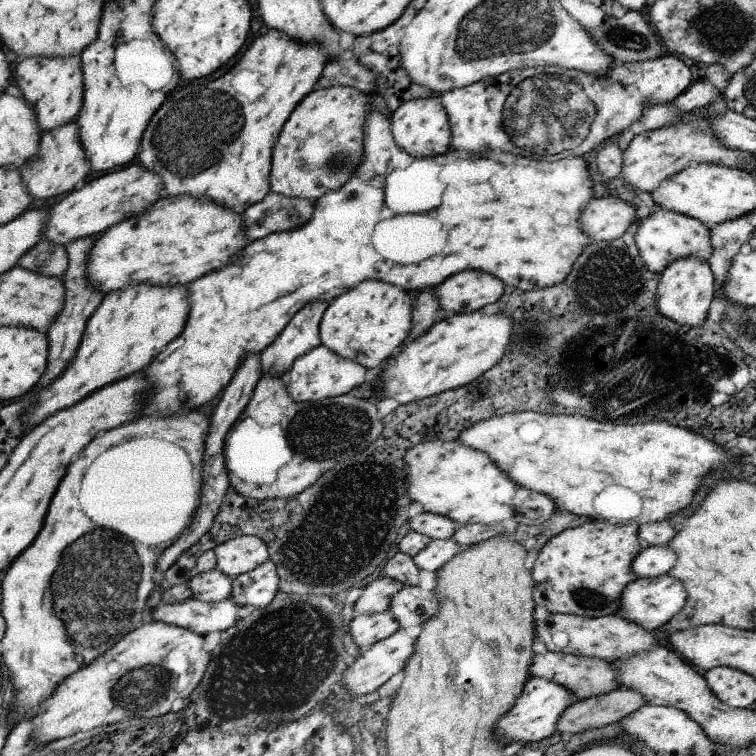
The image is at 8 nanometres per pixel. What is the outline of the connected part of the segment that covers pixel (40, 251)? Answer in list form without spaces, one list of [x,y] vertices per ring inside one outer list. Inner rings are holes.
[[[41,240],[33,250],[29,250],[19,264],[25,270],[31,270],[35,274],[43,274],[43,276],[51,276],[51,278],[61,278],[69,266],[69,258],[67,258],[67,250],[61,244],[53,244],[53,242],[45,242]]]

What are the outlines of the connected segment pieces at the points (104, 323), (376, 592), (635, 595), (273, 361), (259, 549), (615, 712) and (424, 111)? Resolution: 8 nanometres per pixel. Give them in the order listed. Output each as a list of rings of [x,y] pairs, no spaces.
[[[131,284],[127,290],[105,294],[101,306],[87,322],[85,334],[81,338],[83,346],[79,346],[79,358],[75,356],[69,368],[51,386],[39,392],[29,414],[25,416],[27,432],[31,432],[51,414],[57,414],[63,408],[67,410],[67,406],[73,406],[87,394],[115,380],[131,376],[137,370],[143,370],[169,340],[181,334],[187,312],[187,286]]]
[[[379,578],[369,582],[365,588],[361,588],[363,594],[359,596],[359,602],[355,602],[351,614],[383,614],[391,606],[391,598],[395,592],[401,590],[401,584],[393,578]]]
[[[669,574],[657,576],[657,578],[647,578],[647,580],[633,580],[631,584],[627,584],[623,588],[621,606],[619,606],[617,616],[625,618],[627,622],[637,624],[639,628],[643,628],[647,632],[653,632],[655,628],[669,622],[669,618],[675,616],[685,606],[685,600],[687,600],[687,592],[685,592],[683,584],[675,578],[671,578]]]
[[[321,300],[303,306],[303,310],[291,318],[291,326],[287,326],[287,330],[283,330],[283,334],[261,352],[261,370],[285,378],[287,370],[299,356],[315,350],[321,344],[319,318],[323,318],[325,308],[327,304]]]
[[[239,536],[227,540],[213,548],[215,552],[215,570],[223,572],[229,578],[239,578],[259,566],[263,566],[269,556],[265,544],[255,536]]]
[[[617,688],[603,696],[577,700],[559,718],[555,730],[561,734],[577,734],[589,728],[603,728],[615,724],[631,712],[637,712],[645,704],[643,696],[635,690]]]
[[[417,98],[403,102],[391,116],[391,134],[399,148],[403,148],[413,158],[437,158],[451,150],[451,128],[447,122],[445,108],[439,98]]]

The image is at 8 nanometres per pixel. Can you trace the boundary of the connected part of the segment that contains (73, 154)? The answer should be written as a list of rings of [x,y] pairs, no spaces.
[[[69,122],[67,126],[59,126],[55,130],[41,134],[41,150],[39,154],[27,162],[23,168],[19,168],[21,178],[33,196],[33,200],[51,200],[65,192],[71,192],[73,188],[83,184],[83,178],[89,176],[91,164],[85,154],[85,148],[79,138],[79,126],[77,122]]]

